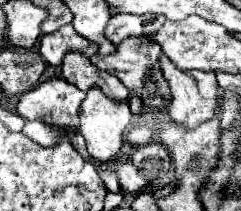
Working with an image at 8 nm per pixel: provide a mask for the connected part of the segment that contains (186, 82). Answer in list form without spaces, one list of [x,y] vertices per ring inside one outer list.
[[[165,54],[159,56],[159,64],[161,64],[163,78],[167,80],[167,84],[171,88],[171,96],[173,96],[171,108],[169,108],[171,118],[177,120],[179,124],[187,126],[187,128],[193,128],[193,126],[209,120],[215,112],[217,98],[223,92],[215,82],[215,74],[213,72],[203,72],[203,70],[181,70],[175,64],[171,64],[171,60],[167,60]]]

